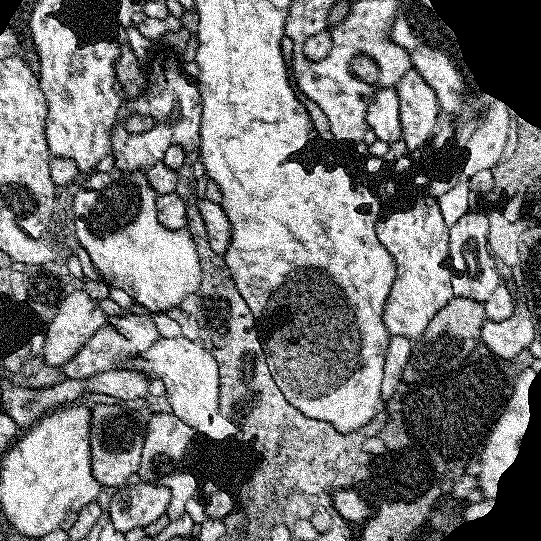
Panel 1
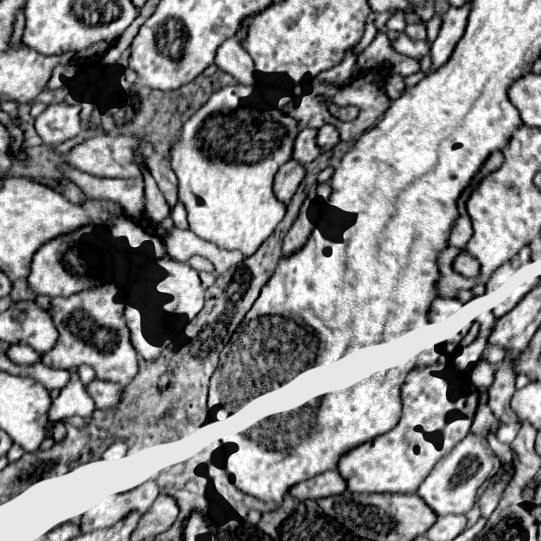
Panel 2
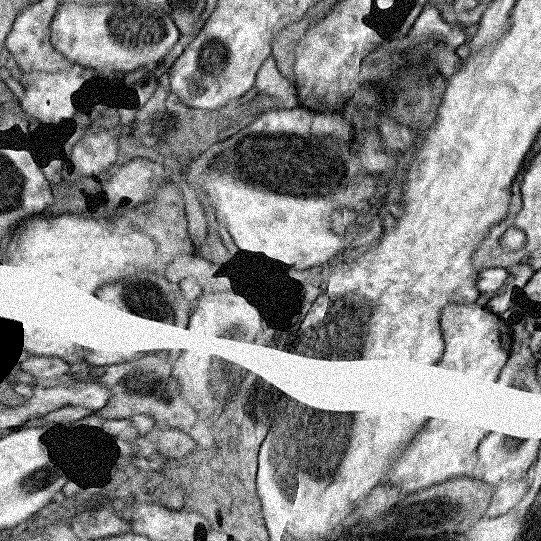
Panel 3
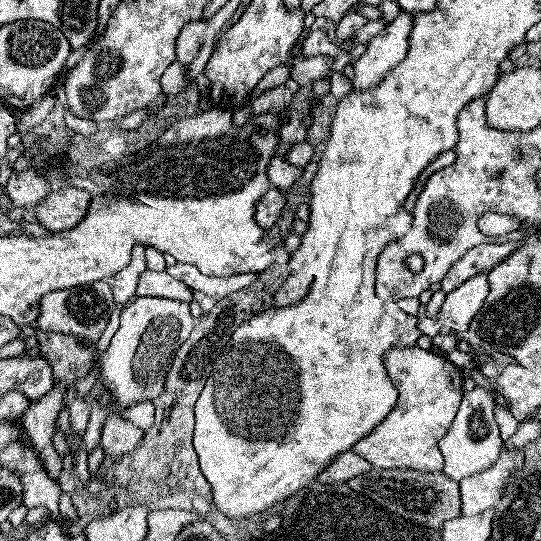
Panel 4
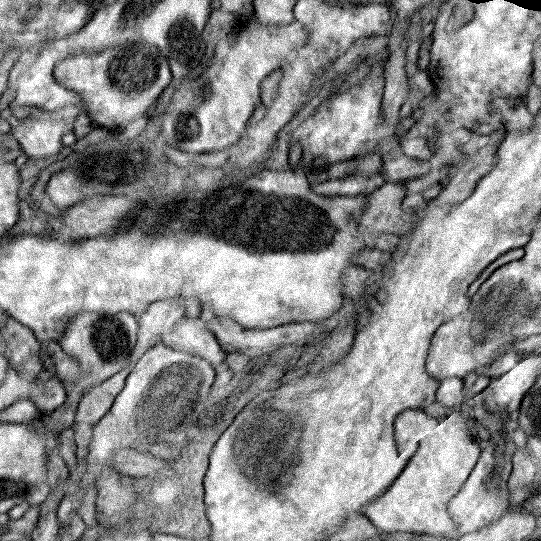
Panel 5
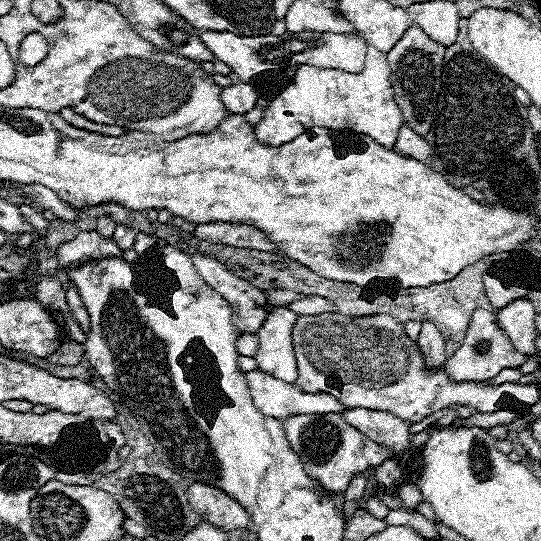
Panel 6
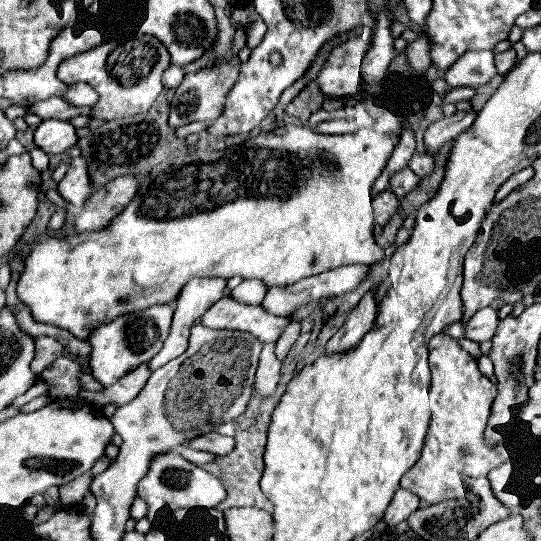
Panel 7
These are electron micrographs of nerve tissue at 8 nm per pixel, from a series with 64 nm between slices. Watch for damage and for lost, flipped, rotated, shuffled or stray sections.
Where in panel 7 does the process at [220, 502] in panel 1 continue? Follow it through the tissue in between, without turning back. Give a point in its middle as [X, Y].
[216, 444]

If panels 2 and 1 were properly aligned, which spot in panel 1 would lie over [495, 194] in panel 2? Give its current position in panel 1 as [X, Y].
[313, 63]

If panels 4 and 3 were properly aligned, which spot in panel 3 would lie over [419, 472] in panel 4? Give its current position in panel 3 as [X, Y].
[457, 482]

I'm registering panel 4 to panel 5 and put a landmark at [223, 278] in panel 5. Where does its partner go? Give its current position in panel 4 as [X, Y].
[178, 239]

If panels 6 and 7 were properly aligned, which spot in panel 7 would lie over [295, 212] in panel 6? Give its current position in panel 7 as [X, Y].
[363, 370]

